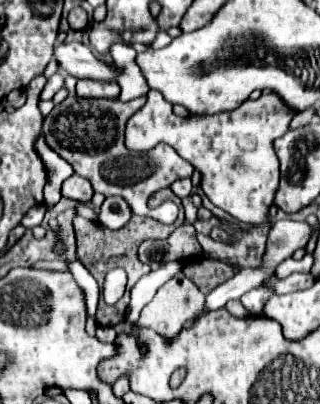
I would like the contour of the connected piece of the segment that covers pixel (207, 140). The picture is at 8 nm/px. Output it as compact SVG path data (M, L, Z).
M150 91L146 105L136 111L128 125L126 125L126 147L132 151L150 151L158 143L168 143L172 145L186 161L194 165L202 173L202 191L206 197L226 213L230 213L234 219L240 223L248 225L262 225L268 223L268 211L274 203L274 191L278 191L278 181L280 181L280 163L278 155L274 151L274 139L282 137L288 131L288 125L294 117L294 109L290 109L280 95L268 93L260 95L256 101L244 101L238 109L234 111L224 111L212 117L202 117L202 115L190 115L186 119L174 115L172 105L162 97L160 91Z

